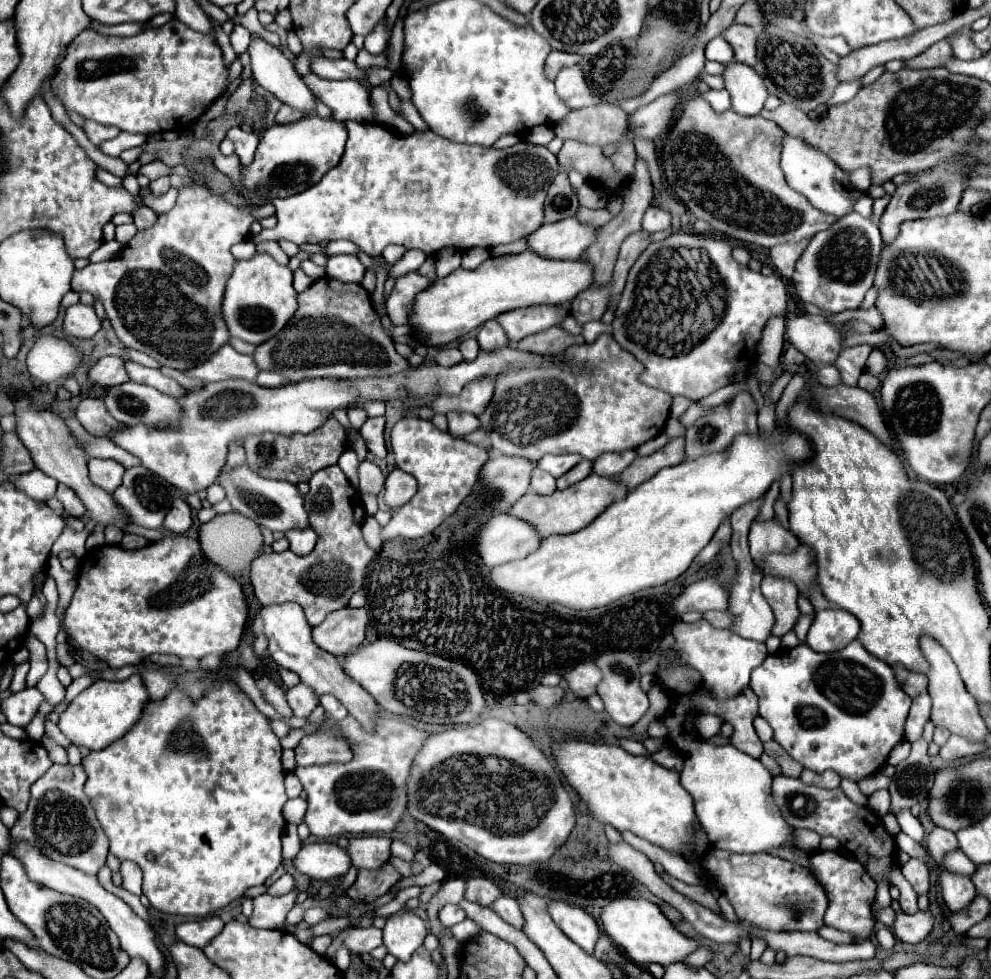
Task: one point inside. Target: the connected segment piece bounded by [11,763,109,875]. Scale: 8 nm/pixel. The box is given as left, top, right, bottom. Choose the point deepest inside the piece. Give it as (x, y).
(60, 819)

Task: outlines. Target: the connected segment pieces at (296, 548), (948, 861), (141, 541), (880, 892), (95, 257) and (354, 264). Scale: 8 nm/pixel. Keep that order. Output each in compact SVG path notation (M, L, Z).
M307 529L307 531L289 531L287 533L287 539L291 543L291 551L297 553L297 555L307 555L313 551L315 543L317 543L317 535L313 529Z
M959 849L947 853L943 863L945 863L945 867L947 867L949 871L961 873L961 875L967 875L967 877L971 877L973 871L975 871L975 865L971 863L971 859L967 859L967 855L963 855L963 851L959 851Z
M127 533L125 537L123 537L123 541L121 541L121 547L123 549L129 549L129 551L135 551L135 549L141 549L141 547L145 547L149 541L145 539L145 537L139 537L139 535L131 535L131 533Z
M875 879L875 885L877 885L875 907L887 907L887 905L891 905L891 897L887 897L887 883L885 883L885 881L877 881L877 879Z
M105 241L89 259L91 259L93 263L99 263L99 261L115 259L119 253L121 253L121 245L119 245L117 241Z
M333 255L327 263L327 277L339 279L343 283L361 283L365 267L355 255Z

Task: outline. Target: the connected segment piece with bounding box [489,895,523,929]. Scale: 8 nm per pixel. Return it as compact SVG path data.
M501 895L499 899L495 899L495 903L491 903L491 907L503 921L507 921L509 925L521 929L523 927L523 915L519 911L519 905L513 897L507 897L507 895Z

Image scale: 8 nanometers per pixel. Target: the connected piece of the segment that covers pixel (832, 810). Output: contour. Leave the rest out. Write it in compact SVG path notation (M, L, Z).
M777 775L773 779L773 799L779 807L783 819L791 827L803 827L819 833L821 837L831 835L839 839L841 847L853 855L857 861L865 865L865 871L873 877L889 879L889 869L893 865L895 857L895 839L883 829L883 825L869 813L859 811L851 799L845 797L841 789L821 789L813 785L805 785L799 779L791 779L785 775Z

